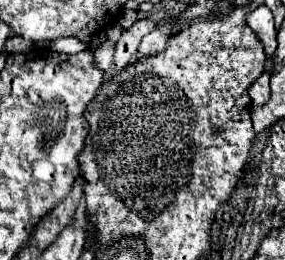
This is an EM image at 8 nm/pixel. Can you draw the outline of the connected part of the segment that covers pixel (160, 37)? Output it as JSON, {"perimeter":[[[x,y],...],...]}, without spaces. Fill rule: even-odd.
{"perimeter":[[[178,21],[170,23],[170,25],[162,25],[162,27],[156,27],[150,35],[146,35],[140,43],[140,49],[138,53],[140,55],[150,55],[150,53],[156,53],[156,51],[162,51],[166,47],[166,41],[170,35],[174,35],[174,29],[172,25],[176,25]]]}

